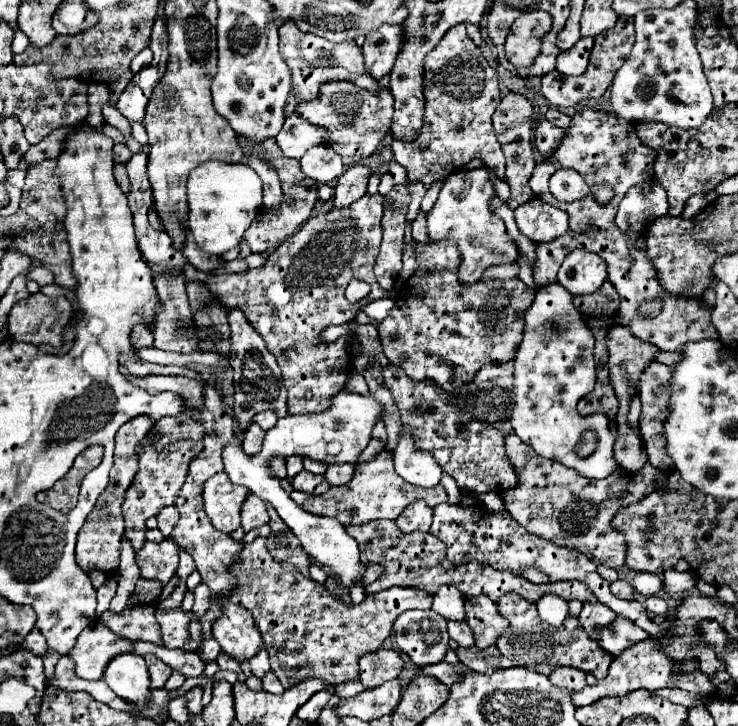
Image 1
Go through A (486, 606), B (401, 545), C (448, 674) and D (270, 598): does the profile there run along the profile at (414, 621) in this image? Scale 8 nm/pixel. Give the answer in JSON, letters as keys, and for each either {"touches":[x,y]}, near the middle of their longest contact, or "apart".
{"A":"apart","B":"apart","C":{"touches":[432,663]},"D":{"touches":[402,613]}}

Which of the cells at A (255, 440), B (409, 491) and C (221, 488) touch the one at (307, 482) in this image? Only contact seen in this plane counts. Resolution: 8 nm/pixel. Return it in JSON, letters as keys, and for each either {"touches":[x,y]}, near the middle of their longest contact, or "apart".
{"A":"apart","B":{"touches":[322,493]},"C":"apart"}

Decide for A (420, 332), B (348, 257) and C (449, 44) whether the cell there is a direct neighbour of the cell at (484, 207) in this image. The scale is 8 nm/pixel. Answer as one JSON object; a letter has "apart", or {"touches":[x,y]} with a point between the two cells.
{"A":{"touches":[459,262]},"B":"apart","C":{"touches":[453,172]}}

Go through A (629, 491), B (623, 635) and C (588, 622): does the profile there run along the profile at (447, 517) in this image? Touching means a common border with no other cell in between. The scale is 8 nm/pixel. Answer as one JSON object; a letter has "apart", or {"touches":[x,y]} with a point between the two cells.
{"A":{"touches":[548,539]},"B":{"touches":[635,623]},"C":{"touches":[607,607]}}

